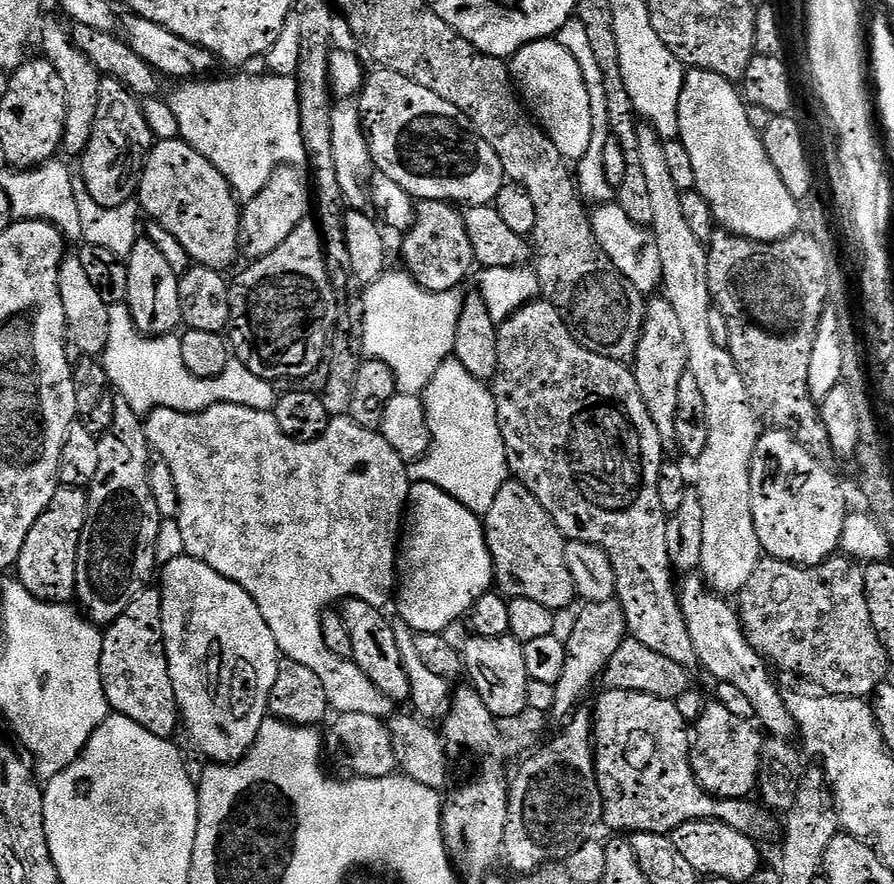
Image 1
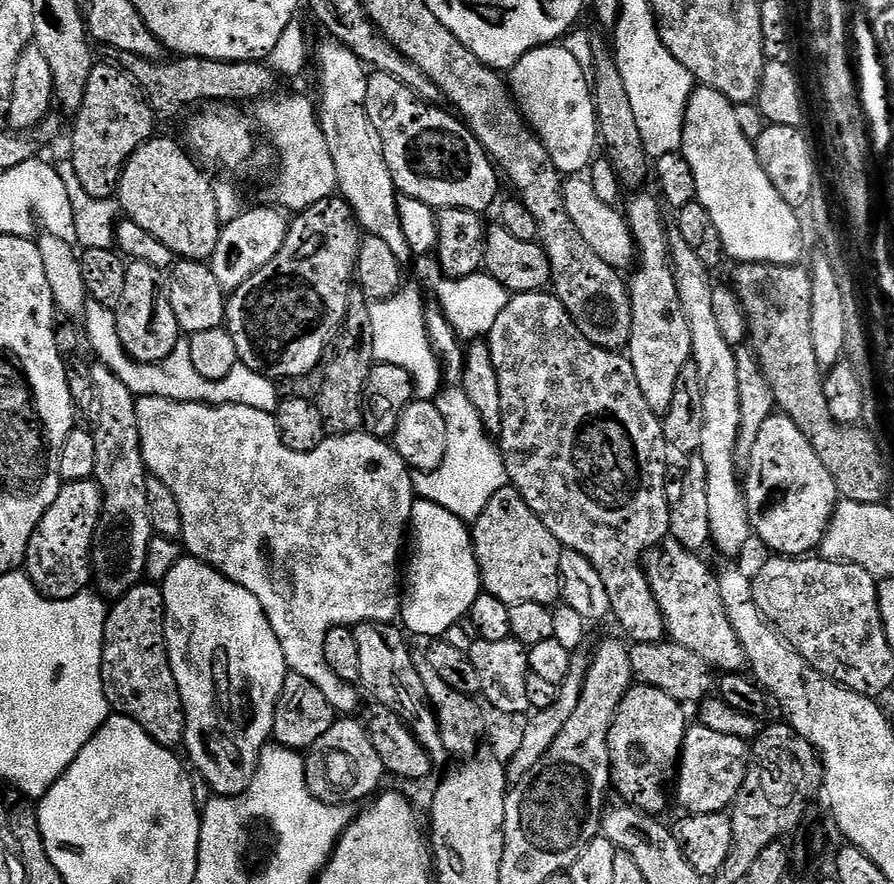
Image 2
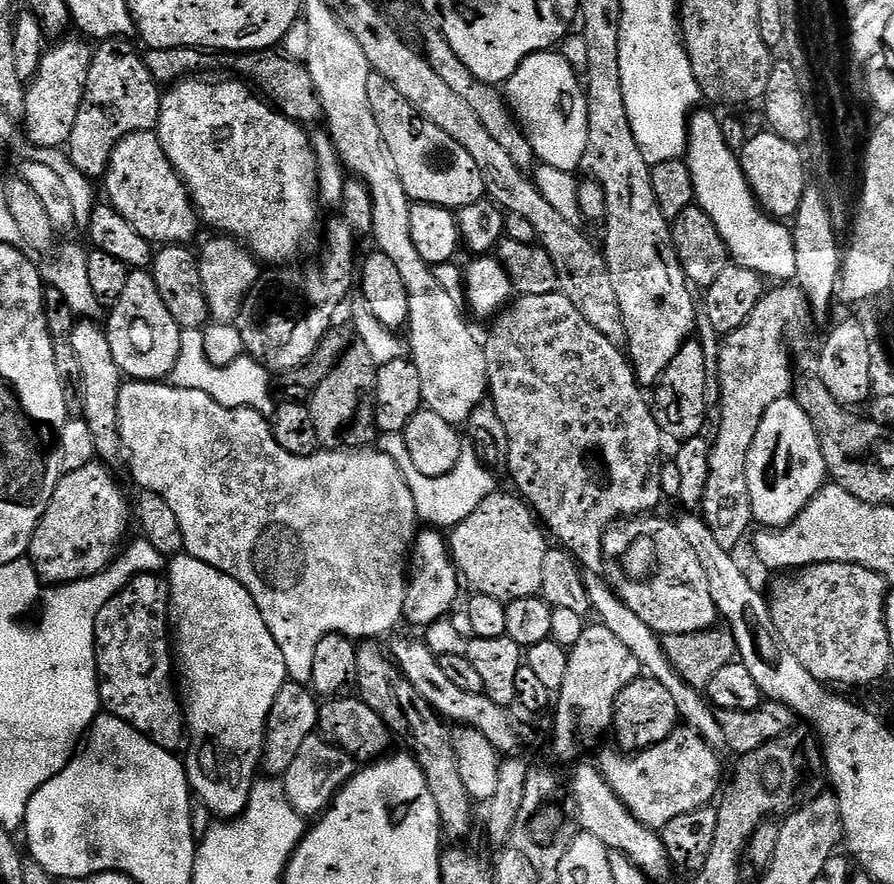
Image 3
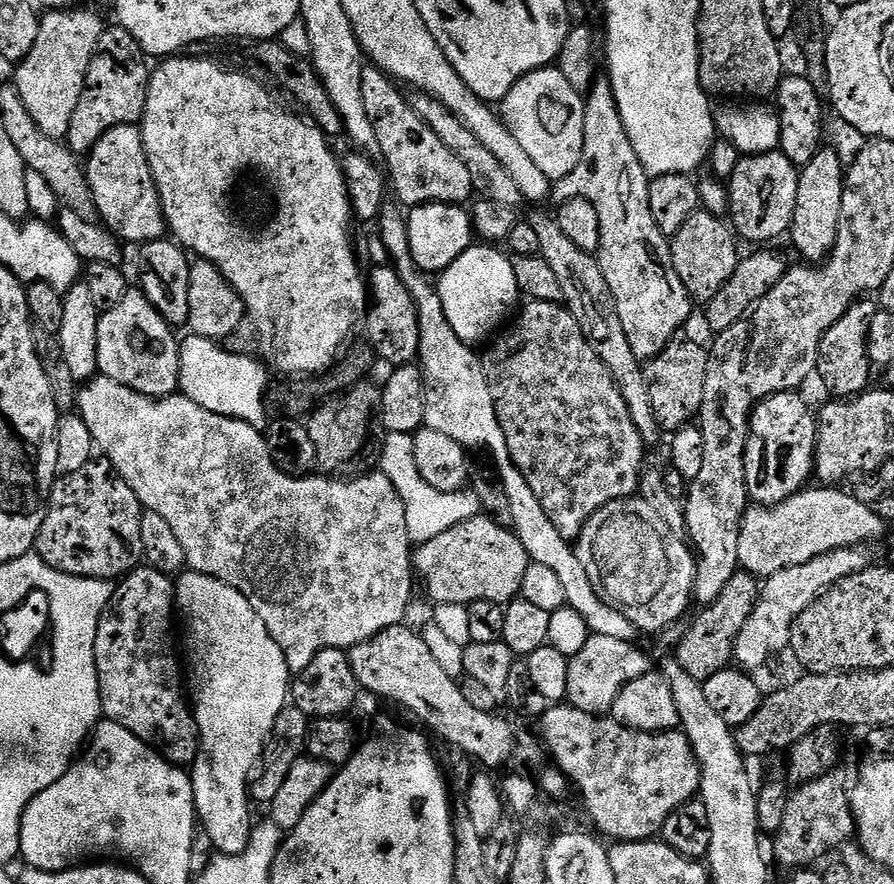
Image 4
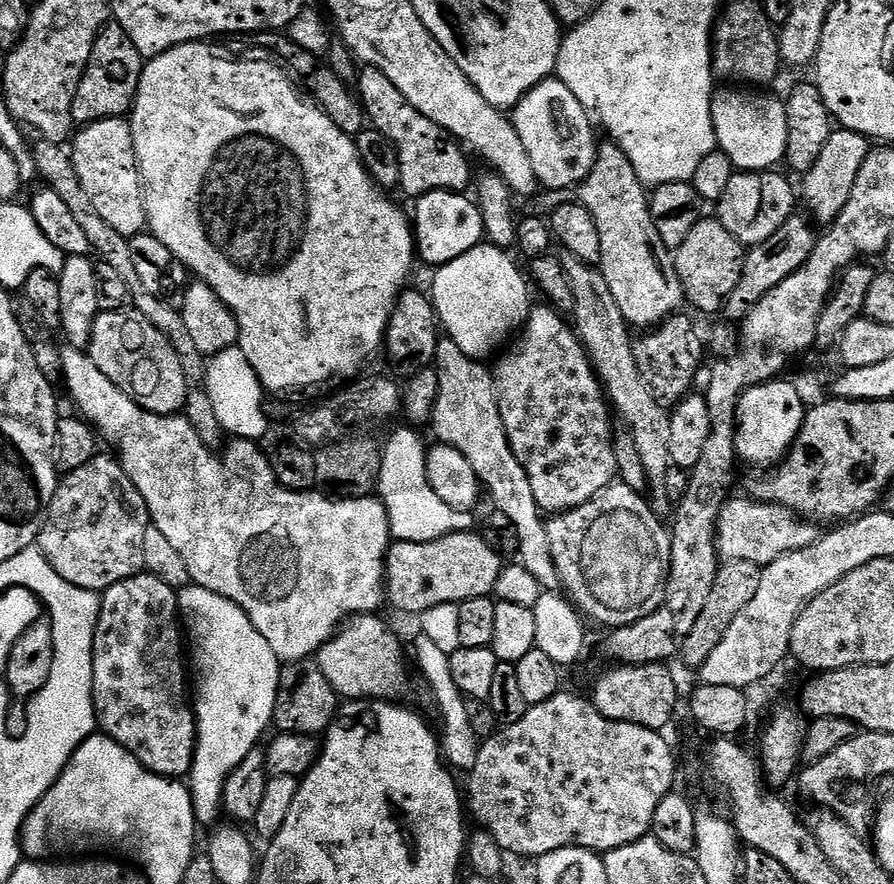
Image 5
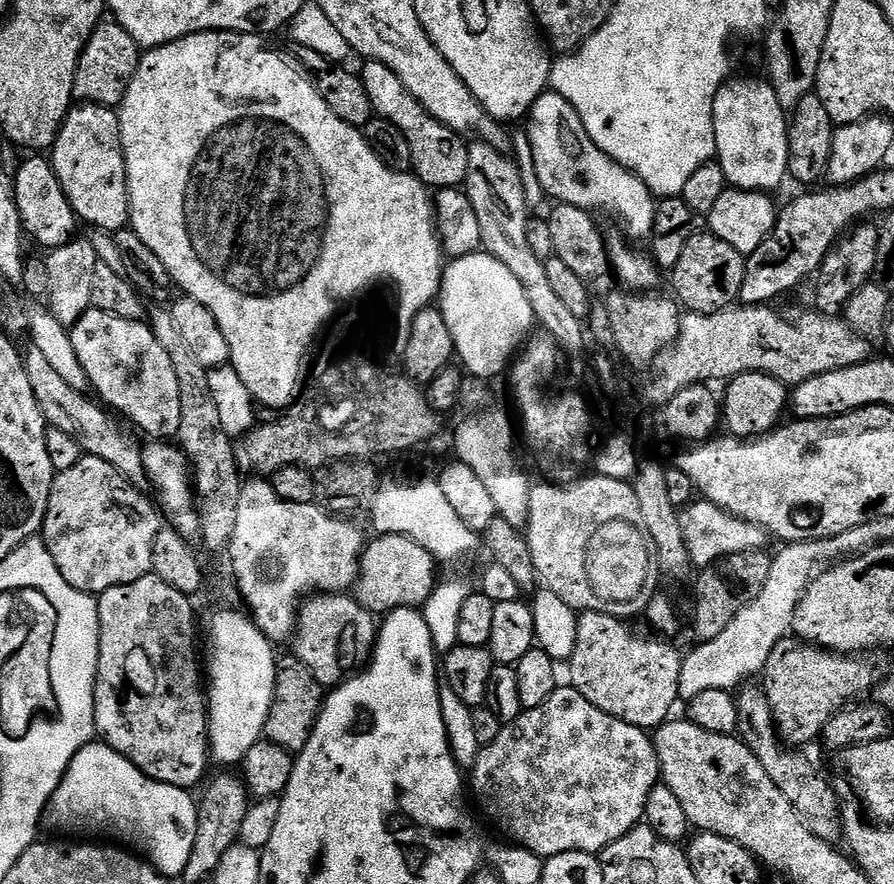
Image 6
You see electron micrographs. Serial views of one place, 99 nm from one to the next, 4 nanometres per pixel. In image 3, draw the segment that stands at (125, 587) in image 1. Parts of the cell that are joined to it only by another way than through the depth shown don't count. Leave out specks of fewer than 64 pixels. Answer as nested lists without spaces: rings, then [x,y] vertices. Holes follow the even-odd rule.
[[[92,318],[81,319],[81,324],[72,328],[72,349],[70,355],[76,362],[78,381],[80,380],[80,408],[82,419],[90,428],[90,436],[96,447],[96,455],[103,463],[115,466],[125,455],[124,439],[120,436],[118,418],[118,394],[122,383],[120,367],[114,362],[110,351],[107,331],[96,325]]]

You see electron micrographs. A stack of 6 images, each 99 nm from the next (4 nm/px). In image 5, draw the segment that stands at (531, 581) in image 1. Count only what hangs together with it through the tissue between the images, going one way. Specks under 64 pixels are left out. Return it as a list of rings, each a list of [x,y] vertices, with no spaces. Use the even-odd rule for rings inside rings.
[[[479,531],[451,532],[437,540],[411,544],[408,540],[393,543],[388,549],[386,572],[390,577],[390,600],[404,612],[423,614],[428,608],[437,608],[443,604],[462,605],[470,598],[492,596],[496,591],[496,583],[504,573],[505,561],[500,561],[496,548],[488,540],[479,536]]]

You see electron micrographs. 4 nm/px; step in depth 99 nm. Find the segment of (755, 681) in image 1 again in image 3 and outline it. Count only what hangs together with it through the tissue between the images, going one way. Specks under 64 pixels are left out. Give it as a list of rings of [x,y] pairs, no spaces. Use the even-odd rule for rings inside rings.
[[[649,514],[643,518],[628,518],[615,525],[614,532],[620,536],[640,536],[625,552],[622,541],[615,540],[612,534],[605,535],[605,557],[609,561],[621,559],[620,564],[607,565],[607,579],[620,601],[634,610],[634,614],[638,614],[638,618],[642,618],[642,622],[646,622],[646,626],[653,628],[661,637],[687,632],[707,633],[715,625],[712,623],[717,622],[718,613],[710,596],[706,571],[698,554],[679,533],[678,524],[656,518]]]

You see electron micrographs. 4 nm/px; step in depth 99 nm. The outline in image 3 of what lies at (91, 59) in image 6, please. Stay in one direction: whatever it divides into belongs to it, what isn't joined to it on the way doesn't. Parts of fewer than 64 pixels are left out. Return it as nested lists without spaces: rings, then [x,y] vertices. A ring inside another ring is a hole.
[[[105,40],[95,45],[82,106],[66,145],[70,162],[92,182],[107,173],[110,158],[122,138],[135,132],[153,131],[160,117],[161,85],[146,70],[143,55],[128,43],[132,42]]]

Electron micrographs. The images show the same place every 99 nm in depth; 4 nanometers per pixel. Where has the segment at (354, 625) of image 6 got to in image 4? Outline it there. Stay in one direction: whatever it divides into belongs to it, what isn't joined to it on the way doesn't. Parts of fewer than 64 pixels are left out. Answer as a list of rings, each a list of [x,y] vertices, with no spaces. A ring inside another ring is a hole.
[[[395,624],[382,630],[377,636],[355,644],[350,649],[354,678],[364,692],[373,692],[384,700],[401,704],[413,712],[433,737],[441,736],[448,744],[469,752],[481,760],[488,770],[500,768],[503,764],[517,764],[517,769],[540,768],[546,761],[546,749],[535,735],[524,728],[515,728],[496,712],[476,710],[466,702],[465,689],[452,681],[452,676],[440,665],[432,648],[416,632],[404,624]]]

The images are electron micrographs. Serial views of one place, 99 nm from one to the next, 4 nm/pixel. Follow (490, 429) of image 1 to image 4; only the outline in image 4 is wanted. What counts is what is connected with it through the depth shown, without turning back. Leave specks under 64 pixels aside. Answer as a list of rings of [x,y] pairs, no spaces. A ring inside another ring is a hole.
[[[411,459],[388,460],[382,464],[382,471],[390,482],[394,482],[394,488],[402,498],[406,506],[406,530],[410,534],[413,545],[424,544],[430,538],[438,538],[442,530],[450,530],[450,526],[458,526],[458,522],[466,522],[470,518],[481,515],[482,509],[480,499],[471,490],[461,490],[459,492],[439,492],[434,490],[422,478],[422,474],[414,471]]]

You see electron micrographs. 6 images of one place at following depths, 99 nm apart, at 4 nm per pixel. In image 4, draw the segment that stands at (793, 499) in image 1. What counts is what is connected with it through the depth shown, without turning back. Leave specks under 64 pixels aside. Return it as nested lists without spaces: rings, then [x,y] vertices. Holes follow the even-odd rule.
[[[799,391],[779,392],[761,400],[752,412],[744,457],[748,494],[757,505],[780,504],[796,495],[813,479],[818,420],[800,395]]]

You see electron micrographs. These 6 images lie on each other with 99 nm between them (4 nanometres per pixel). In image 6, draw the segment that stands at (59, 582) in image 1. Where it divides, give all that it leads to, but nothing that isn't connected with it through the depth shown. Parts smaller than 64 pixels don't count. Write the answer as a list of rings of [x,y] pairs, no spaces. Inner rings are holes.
[[[87,454],[81,455],[79,462],[71,466],[70,469],[57,471],[53,475],[50,502],[46,506],[46,518],[44,519],[42,529],[42,539],[46,550],[50,554],[50,558],[54,558],[54,566],[58,566],[62,578],[66,578],[66,582],[70,582],[70,586],[74,586],[74,590],[89,594],[99,594],[110,590],[114,586],[126,586],[130,582],[138,582],[138,578],[142,578],[152,572],[154,538],[158,538],[158,534],[160,533],[162,516],[158,511],[157,505],[149,497],[148,501],[140,491],[141,489],[137,485],[131,484],[125,476],[118,474],[118,470],[114,470],[114,466],[110,466],[110,462],[102,462],[102,458],[94,458]]]

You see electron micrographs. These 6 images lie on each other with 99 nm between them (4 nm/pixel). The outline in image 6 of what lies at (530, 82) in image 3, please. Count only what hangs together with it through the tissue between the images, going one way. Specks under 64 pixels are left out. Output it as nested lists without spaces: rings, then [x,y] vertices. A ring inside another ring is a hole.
[[[545,90],[534,102],[531,112],[528,113],[526,117],[527,124],[526,135],[532,144],[534,170],[536,171],[538,182],[544,188],[545,197],[552,199],[553,196],[553,201],[586,208],[593,214],[605,212],[606,215],[613,216],[628,231],[629,237],[627,236],[627,239],[629,241],[647,241],[651,237],[657,206],[657,201],[654,199],[652,191],[634,173],[610,159],[588,137],[586,126],[582,126],[582,118],[578,118],[578,110],[574,110],[574,106],[570,106],[566,102],[566,98],[562,98],[554,91]]]

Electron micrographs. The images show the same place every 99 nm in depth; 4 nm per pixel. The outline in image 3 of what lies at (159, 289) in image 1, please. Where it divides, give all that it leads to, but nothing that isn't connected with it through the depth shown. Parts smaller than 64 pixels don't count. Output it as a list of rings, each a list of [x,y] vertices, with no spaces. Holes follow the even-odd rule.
[[[132,270],[126,278],[126,287],[122,290],[122,298],[111,305],[106,323],[110,351],[114,354],[114,362],[128,380],[163,381],[171,377],[180,353],[180,334],[182,329],[170,310],[166,310],[166,302],[162,302],[162,294],[158,294],[158,286],[154,286],[151,271]]]

